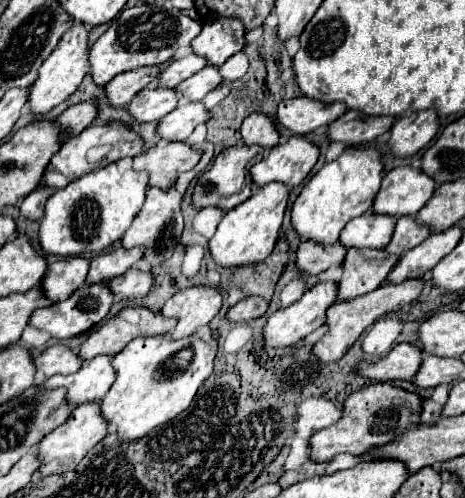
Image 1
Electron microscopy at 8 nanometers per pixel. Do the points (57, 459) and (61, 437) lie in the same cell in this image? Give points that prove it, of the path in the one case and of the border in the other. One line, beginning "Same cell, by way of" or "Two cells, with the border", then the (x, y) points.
Same cell, by way of (58, 448)

